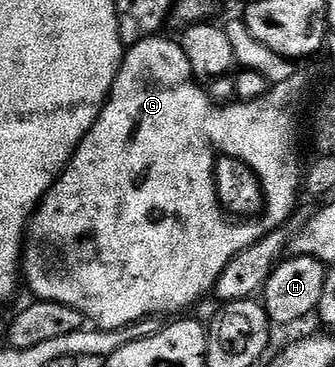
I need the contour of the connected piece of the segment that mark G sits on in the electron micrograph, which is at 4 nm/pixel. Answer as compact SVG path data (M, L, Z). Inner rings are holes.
M155 37L145 39L133 44L123 54L122 67L118 71L116 81L112 85L110 95L106 99L106 104L102 106L100 117L92 125L92 129L80 141L76 153L70 158L70 164L62 170L62 176L52 185L50 192L43 197L38 205L38 210L34 212L34 218L30 221L28 234L24 240L24 279L30 282L30 287L35 291L39 300L47 299L53 303L63 303L69 307L74 307L82 312L87 320L90 319L95 328L103 331L120 329L129 323L139 323L141 319L151 317L174 317L179 313L186 313L193 303L198 303L206 294L213 292L218 286L220 273L244 249L248 249L256 241L263 237L263 230L274 231L283 226L286 218L294 211L294 206L298 203L298 190L301 192L304 187L304 163L302 167L302 151L298 148L298 115L294 112L294 103L290 99L298 99L302 95L302 90L306 87L306 79L302 73L296 73L288 81L275 83L270 88L269 95L262 99L248 99L245 101L233 101L227 107L217 107L210 100L210 95L202 86L195 82L195 75L192 73L192 65L188 65L188 57L184 57L184 49L181 42L170 39ZM216 153L227 155L228 157L240 157L242 160L250 160L253 168L263 175L265 180L264 188L270 194L270 207L267 217L264 220L263 230L256 226L247 228L238 226L227 226L222 222L222 215L217 210L215 204L214 186L212 185L212 171L215 168Z

